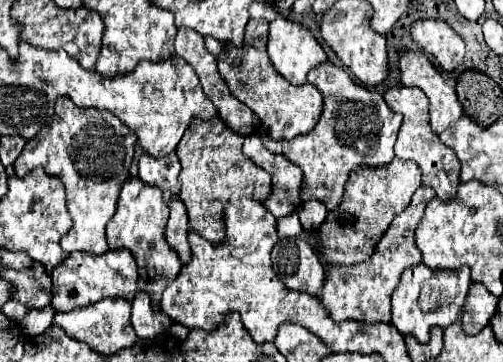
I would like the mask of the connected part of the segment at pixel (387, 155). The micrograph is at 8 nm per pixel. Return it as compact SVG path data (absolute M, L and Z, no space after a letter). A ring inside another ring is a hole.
M331 62L313 68L307 82L323 94L323 114L317 126L309 134L291 140L271 140L261 130L261 140L267 150L285 156L303 170L303 202L315 198L333 210L341 204L345 184L357 166L385 166L393 160L401 116L389 110L379 92L353 82L343 68L333 66Z

